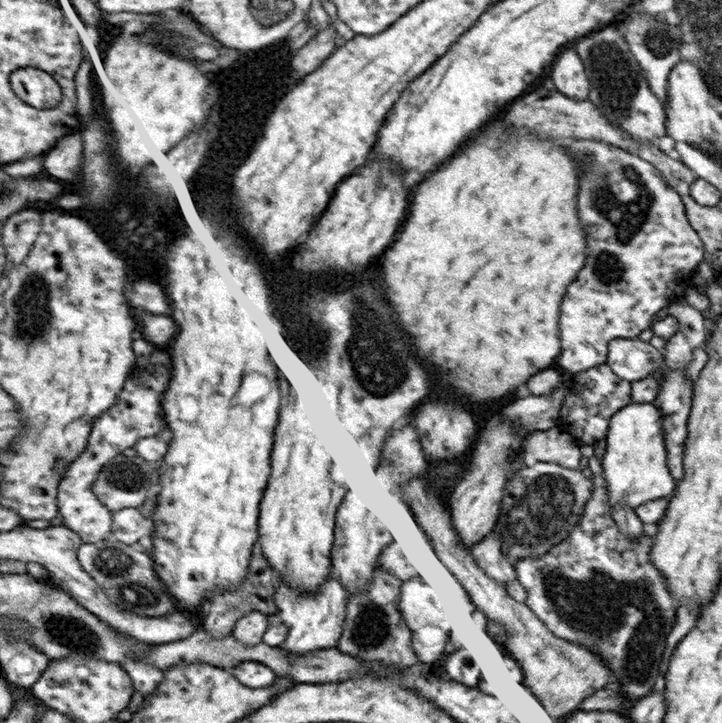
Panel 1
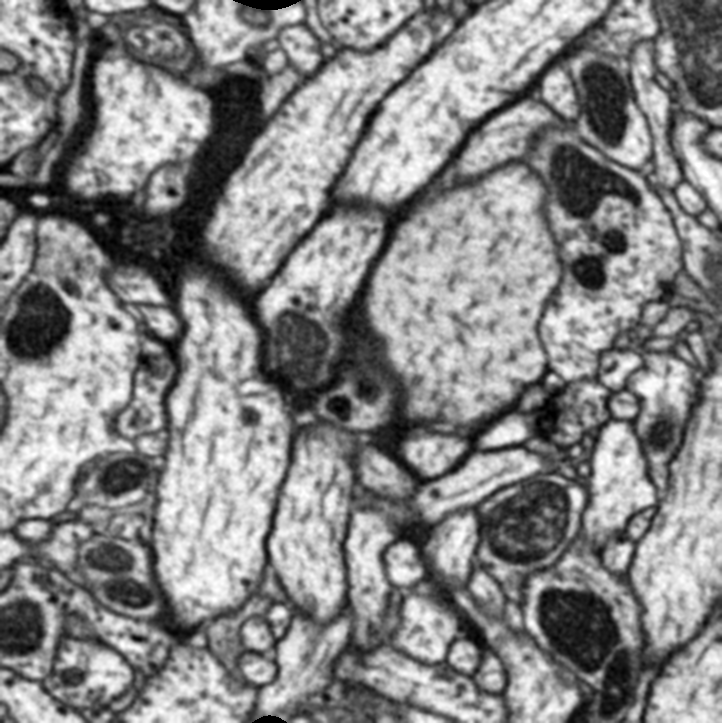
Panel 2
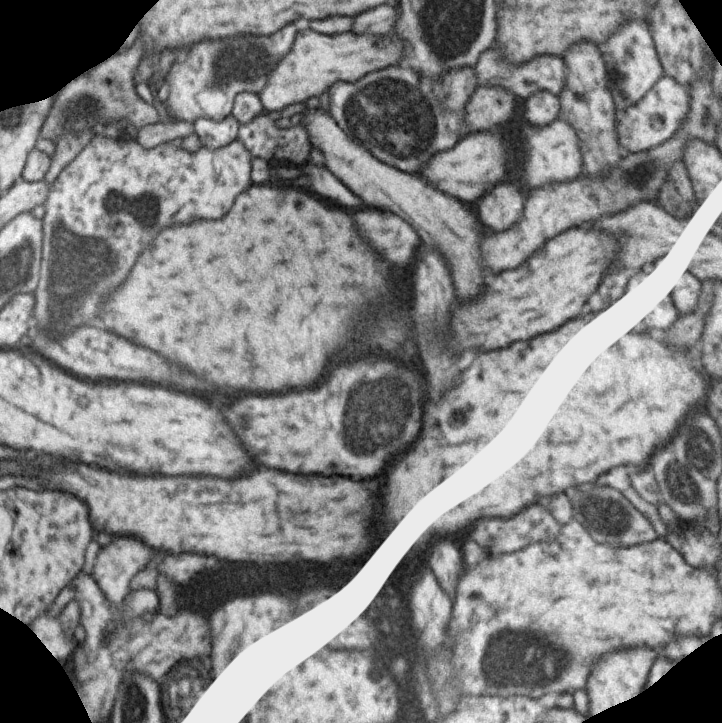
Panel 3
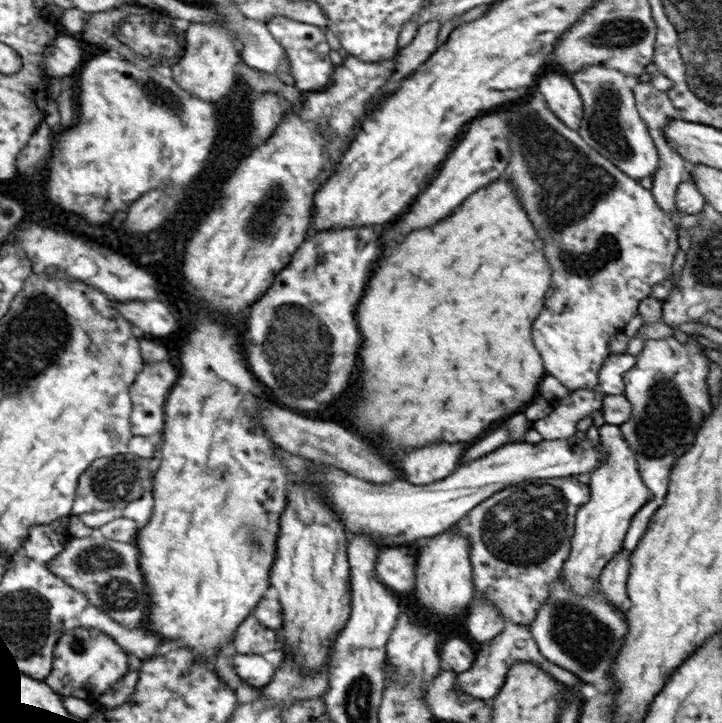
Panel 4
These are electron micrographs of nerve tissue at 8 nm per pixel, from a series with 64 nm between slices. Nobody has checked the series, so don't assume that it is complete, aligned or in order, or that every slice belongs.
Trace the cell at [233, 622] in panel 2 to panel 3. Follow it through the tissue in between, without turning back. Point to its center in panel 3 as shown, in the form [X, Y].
[683, 333]

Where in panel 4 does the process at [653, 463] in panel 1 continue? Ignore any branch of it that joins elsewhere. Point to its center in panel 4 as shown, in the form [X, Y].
[617, 493]

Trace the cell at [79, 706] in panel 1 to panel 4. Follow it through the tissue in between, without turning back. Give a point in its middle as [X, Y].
[89, 663]

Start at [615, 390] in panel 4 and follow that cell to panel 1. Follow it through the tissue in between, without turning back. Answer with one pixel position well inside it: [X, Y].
[632, 360]

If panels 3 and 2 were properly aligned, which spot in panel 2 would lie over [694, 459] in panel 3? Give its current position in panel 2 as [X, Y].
[118, 583]

